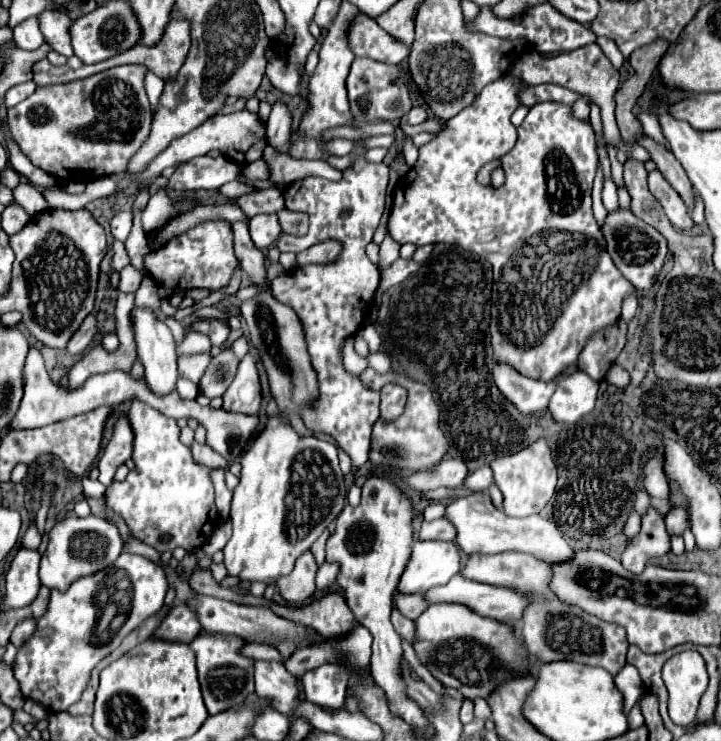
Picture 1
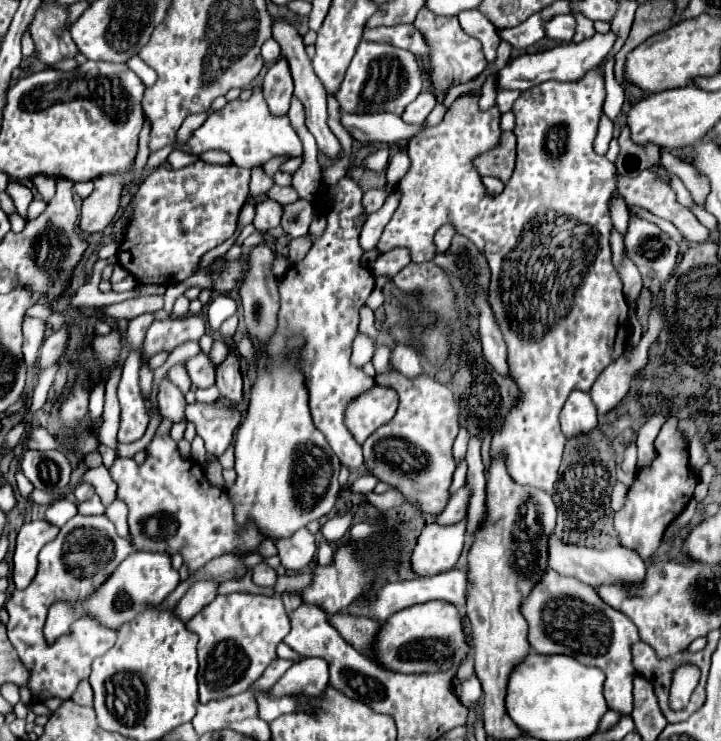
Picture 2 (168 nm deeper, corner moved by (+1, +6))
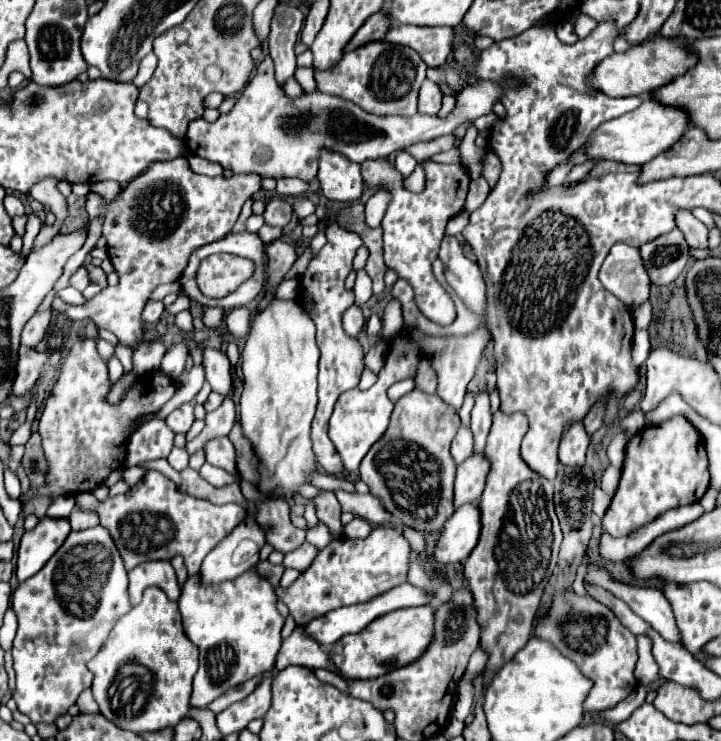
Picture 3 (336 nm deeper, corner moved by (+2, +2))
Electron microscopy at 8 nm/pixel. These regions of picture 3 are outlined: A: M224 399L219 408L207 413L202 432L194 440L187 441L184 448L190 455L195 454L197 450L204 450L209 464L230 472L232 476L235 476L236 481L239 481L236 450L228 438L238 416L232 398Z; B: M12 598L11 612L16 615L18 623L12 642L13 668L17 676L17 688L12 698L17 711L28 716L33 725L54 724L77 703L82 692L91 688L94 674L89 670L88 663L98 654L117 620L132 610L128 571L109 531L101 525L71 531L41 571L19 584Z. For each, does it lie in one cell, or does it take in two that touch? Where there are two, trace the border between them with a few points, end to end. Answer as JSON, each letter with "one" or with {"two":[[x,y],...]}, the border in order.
{"A":{"two":[[227,436],[222,435],[211,439],[204,446],[204,449]]},"B":"one"}

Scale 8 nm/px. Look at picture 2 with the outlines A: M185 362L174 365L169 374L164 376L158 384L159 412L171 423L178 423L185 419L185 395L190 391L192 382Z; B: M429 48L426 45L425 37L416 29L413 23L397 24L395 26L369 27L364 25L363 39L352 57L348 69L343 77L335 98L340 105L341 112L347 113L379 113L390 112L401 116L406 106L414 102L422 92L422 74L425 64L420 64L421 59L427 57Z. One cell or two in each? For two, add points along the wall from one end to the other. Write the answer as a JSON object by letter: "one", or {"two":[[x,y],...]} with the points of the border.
{"A":{"two":[[168,374],[170,380],[185,394]]},"B":{"two":[[362,39],[389,43],[396,47],[407,49],[420,59]]}}

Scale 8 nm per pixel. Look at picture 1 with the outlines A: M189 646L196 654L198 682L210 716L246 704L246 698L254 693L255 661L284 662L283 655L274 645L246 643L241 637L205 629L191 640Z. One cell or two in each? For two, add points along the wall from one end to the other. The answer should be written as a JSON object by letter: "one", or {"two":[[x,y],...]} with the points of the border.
{"A":{"two":[[245,642],[241,650],[256,660]]}}

